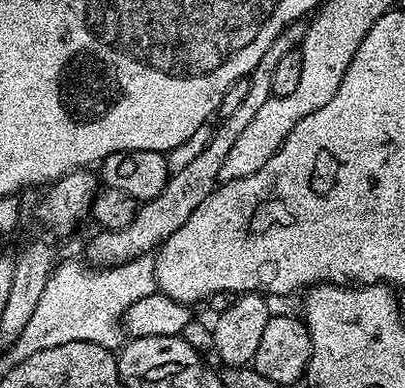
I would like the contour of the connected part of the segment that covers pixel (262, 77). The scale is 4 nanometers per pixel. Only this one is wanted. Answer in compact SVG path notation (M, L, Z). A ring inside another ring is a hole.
M298 22L280 32L275 42L271 42L271 50L267 50L267 54L259 58L259 66L255 66L255 70L248 75L247 98L243 98L243 102L233 113L220 117L221 125L212 129L212 136L206 148L199 152L199 156L193 162L174 171L165 189L154 200L144 201L136 209L127 226L98 231L98 236L85 248L84 259L90 265L116 268L119 264L126 264L128 260L150 255L160 248L167 238L171 238L171 234L175 234L175 230L179 230L179 226L183 226L187 218L191 218L191 214L195 214L195 210L203 206L203 202L207 202L207 198L219 183L219 170L223 170L223 161L231 151L231 146L239 142L239 134L247 130L256 112L274 96L271 90L271 74L275 71L275 65L278 64L279 58L283 58L283 54L294 51L300 45L305 39L305 30L306 25Z

